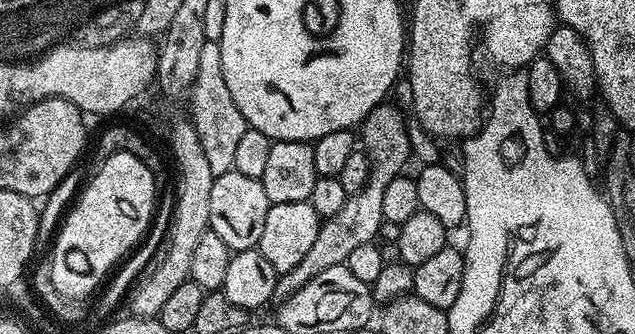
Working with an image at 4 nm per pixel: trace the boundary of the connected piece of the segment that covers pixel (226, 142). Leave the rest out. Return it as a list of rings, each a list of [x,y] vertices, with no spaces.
[[[219,41],[204,42],[202,61],[198,63],[196,82],[193,83],[190,94],[191,101],[190,120],[196,126],[198,139],[206,151],[206,159],[210,162],[210,171],[217,177],[233,169],[232,164],[238,142],[250,128],[242,111],[238,111],[238,103],[234,103],[234,99],[230,99],[230,87],[226,87],[226,75],[222,75],[222,55]]]

